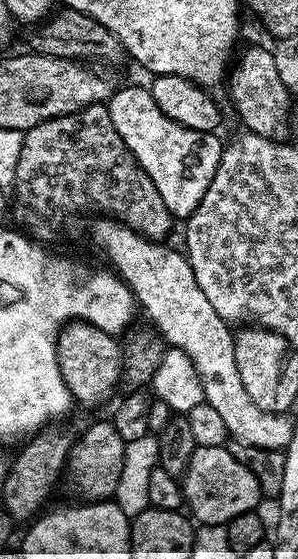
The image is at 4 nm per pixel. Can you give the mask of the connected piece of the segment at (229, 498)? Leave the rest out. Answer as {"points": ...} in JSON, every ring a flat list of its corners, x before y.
{"points":[[225,446,197,447,183,475,183,489,188,513,201,526,225,526,235,520,235,516,254,513,257,505,263,502,255,472,251,472,251,468,243,465]]}

